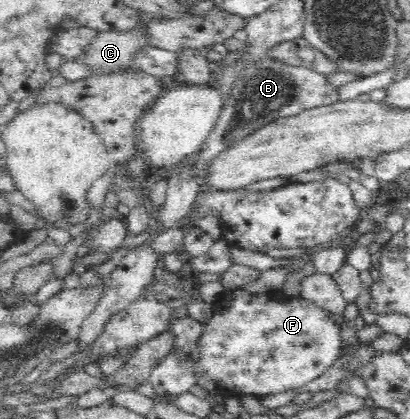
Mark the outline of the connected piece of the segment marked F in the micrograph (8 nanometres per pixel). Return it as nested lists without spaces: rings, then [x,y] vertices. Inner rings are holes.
[[[247,289],[226,290],[213,304],[212,317],[203,331],[203,367],[215,378],[222,391],[231,394],[265,396],[299,389],[322,373],[327,373],[339,359],[342,349],[340,325],[335,314],[307,297],[292,297],[286,301],[269,300],[265,294]]]

